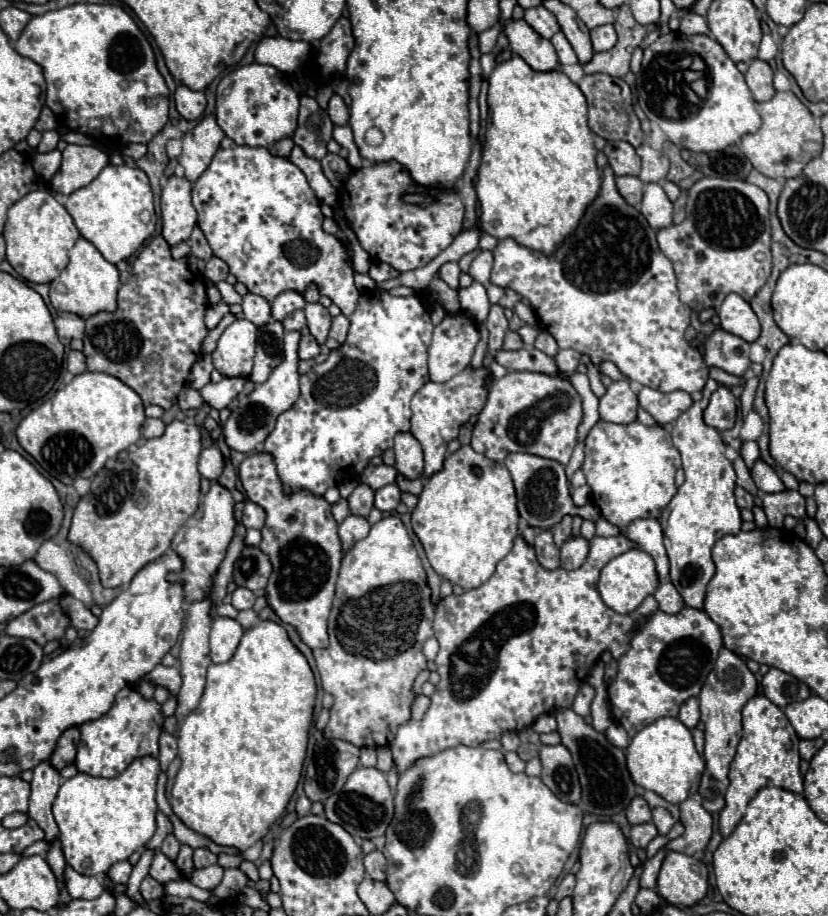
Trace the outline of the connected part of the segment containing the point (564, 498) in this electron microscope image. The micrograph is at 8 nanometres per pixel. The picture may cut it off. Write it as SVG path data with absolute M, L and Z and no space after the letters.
M520 452L506 456L504 464L510 470L514 486L516 486L520 516L524 520L528 520L530 526L542 528L542 530L550 530L556 522L562 520L564 514L572 514L572 516L578 514L584 520L594 520L594 522L600 518L600 512L598 512L596 506L586 504L582 508L576 508L572 504L570 490L568 490L568 480L566 480L562 464L558 464L554 460L546 460L546 458L534 456L534 454L520 454Z

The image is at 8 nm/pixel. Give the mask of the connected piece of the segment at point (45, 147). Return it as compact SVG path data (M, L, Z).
M48 130L48 132L42 132L42 140L40 140L40 144L38 144L38 152L50 152L50 150L54 150L56 148L56 144L58 144L58 140L60 140L60 134L56 132L56 130Z

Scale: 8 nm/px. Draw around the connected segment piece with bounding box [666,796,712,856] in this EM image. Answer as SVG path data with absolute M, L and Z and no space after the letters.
M690 796L680 804L682 822L684 822L684 834L672 840L666 850L676 850L682 854L692 856L694 852L700 852L706 848L710 836L712 836L712 816L702 808L702 802L698 796Z

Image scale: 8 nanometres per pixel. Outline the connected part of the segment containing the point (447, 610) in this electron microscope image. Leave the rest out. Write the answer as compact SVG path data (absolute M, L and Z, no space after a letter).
M518 536L514 540L514 548L498 562L496 572L488 582L476 590L464 592L462 596L452 594L442 598L436 604L434 616L434 636L440 642L440 652L434 662L440 682L436 684L436 692L430 698L432 704L424 718L398 726L396 738L390 744L398 770L404 772L416 762L416 758L432 756L458 744L478 746L484 740L500 740L504 732L522 732L530 728L540 714L570 708L600 654L610 650L614 658L620 658L634 636L634 622L640 616L652 616L658 610L654 596L648 596L634 612L622 616L608 608L598 594L600 570L612 558L630 548L636 548L636 544L626 536L594 536L590 540L590 554L578 570L546 570L538 564L534 546L526 544L526 540Z

